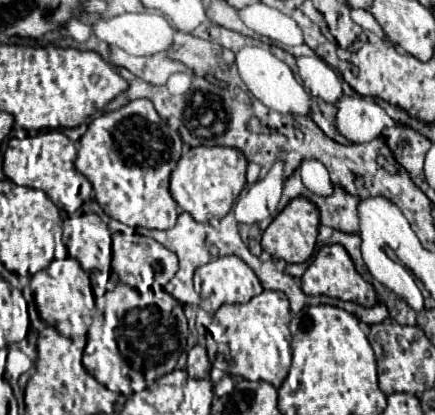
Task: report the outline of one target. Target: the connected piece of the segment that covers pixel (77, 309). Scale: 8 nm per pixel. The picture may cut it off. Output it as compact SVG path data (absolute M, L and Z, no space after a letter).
M69 257L63 261L51 261L47 269L35 273L29 286L33 301L37 303L39 315L46 327L55 327L67 339L85 337L86 346L87 332L93 321L97 303L97 297L92 292L89 273L81 269L81 265L75 259Z

